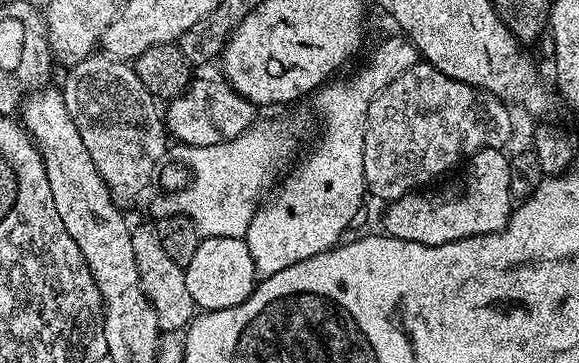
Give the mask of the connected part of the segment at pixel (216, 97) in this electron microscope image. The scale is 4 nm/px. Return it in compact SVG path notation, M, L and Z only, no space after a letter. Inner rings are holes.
M192 79L183 93L170 101L165 108L165 128L188 149L193 146L217 146L237 138L246 128L256 123L256 105L250 104L237 90L233 90L226 79Z

